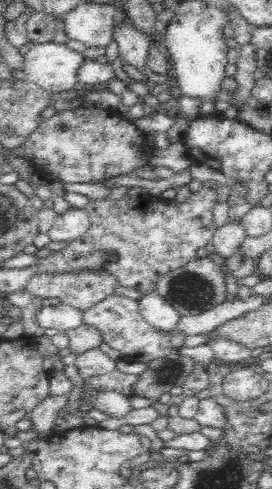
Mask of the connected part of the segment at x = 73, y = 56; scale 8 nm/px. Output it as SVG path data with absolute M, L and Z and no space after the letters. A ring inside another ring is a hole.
M38 43L24 55L25 79L45 92L71 91L79 83L79 68L87 61L83 52L72 50L65 44Z

